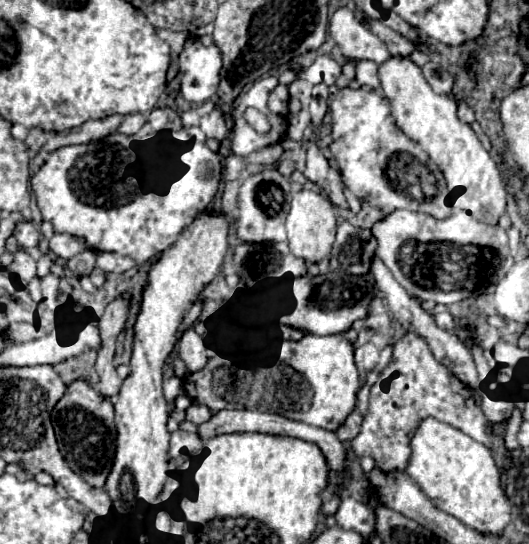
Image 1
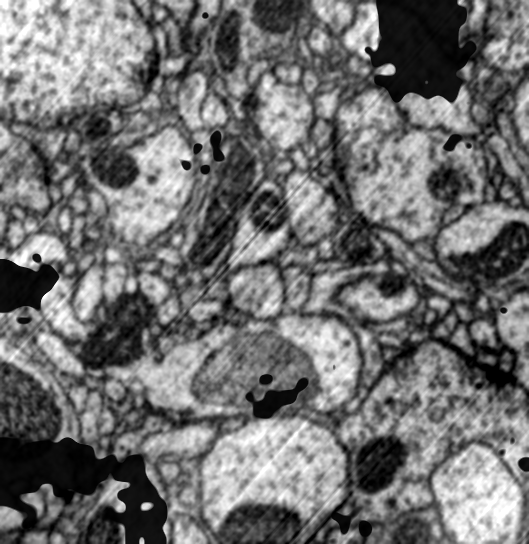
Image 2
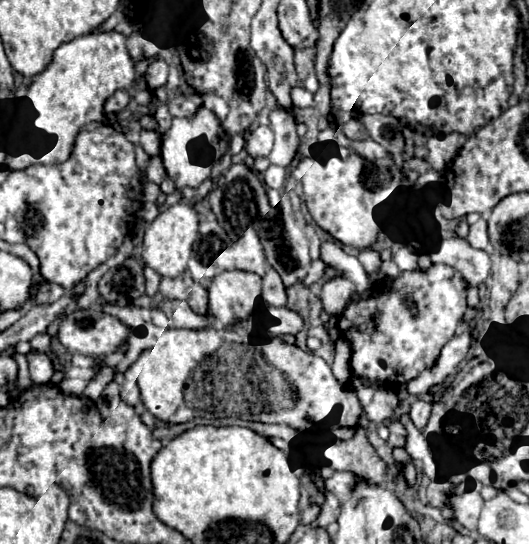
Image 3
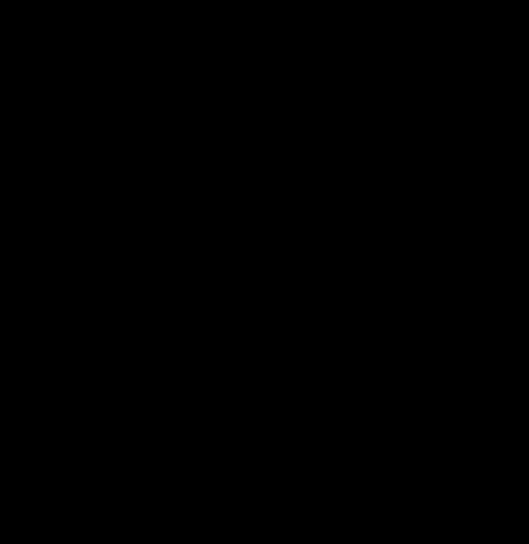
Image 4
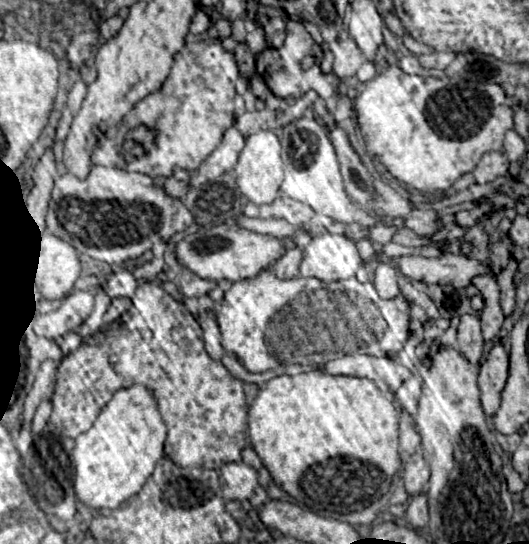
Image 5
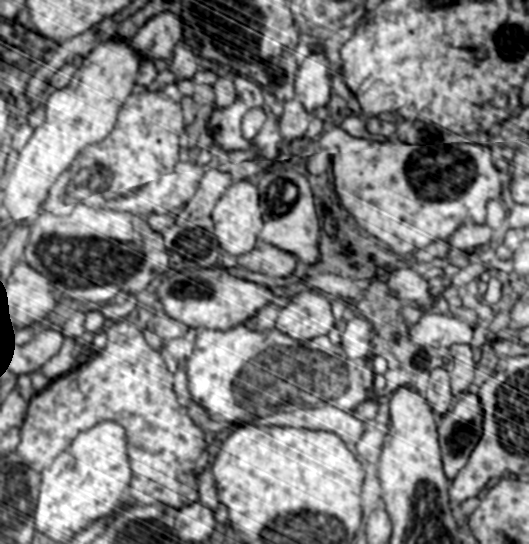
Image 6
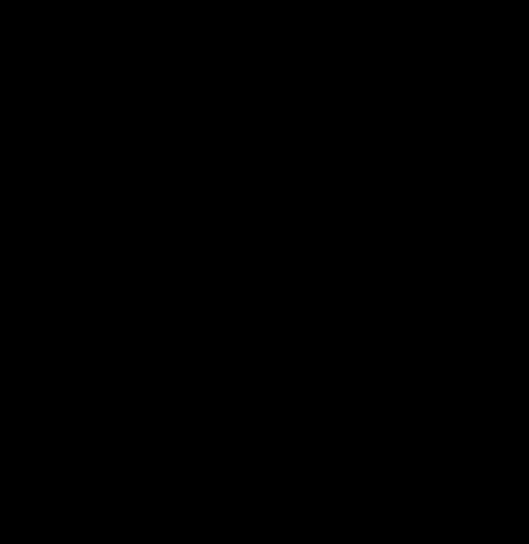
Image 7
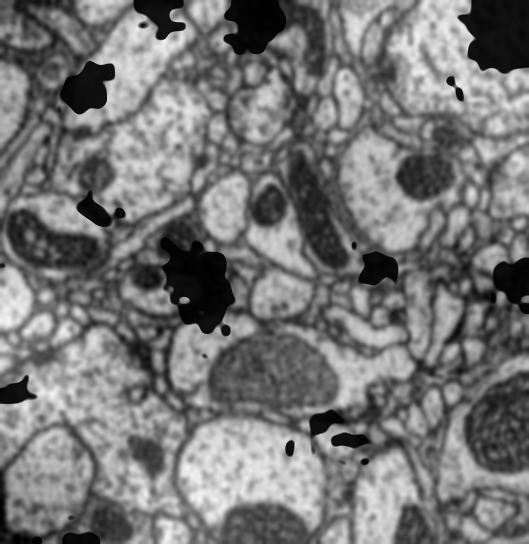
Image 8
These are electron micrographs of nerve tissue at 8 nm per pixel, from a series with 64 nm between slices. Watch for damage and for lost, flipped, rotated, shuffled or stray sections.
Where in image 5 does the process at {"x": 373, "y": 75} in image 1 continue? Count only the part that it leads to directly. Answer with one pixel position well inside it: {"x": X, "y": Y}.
{"x": 200, "y": 24}

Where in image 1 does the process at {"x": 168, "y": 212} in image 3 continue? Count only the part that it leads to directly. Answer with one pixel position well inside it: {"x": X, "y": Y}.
{"x": 311, "y": 226}

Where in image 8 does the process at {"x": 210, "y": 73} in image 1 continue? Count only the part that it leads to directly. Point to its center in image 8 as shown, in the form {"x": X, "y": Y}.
{"x": 348, "y": 90}

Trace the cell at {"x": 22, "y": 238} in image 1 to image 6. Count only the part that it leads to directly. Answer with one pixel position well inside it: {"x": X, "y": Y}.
{"x": 513, "y": 239}

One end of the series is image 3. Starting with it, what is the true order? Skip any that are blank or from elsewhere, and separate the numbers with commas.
3, 2, 8, 5, 6, 1

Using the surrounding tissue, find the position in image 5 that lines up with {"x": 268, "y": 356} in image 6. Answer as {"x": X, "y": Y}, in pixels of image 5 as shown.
{"x": 299, "y": 306}

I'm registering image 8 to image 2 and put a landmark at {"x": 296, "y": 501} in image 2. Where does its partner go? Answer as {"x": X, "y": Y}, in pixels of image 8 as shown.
{"x": 225, "y": 497}

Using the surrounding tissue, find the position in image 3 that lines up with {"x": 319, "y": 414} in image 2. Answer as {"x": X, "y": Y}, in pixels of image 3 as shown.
{"x": 181, "y": 429}

